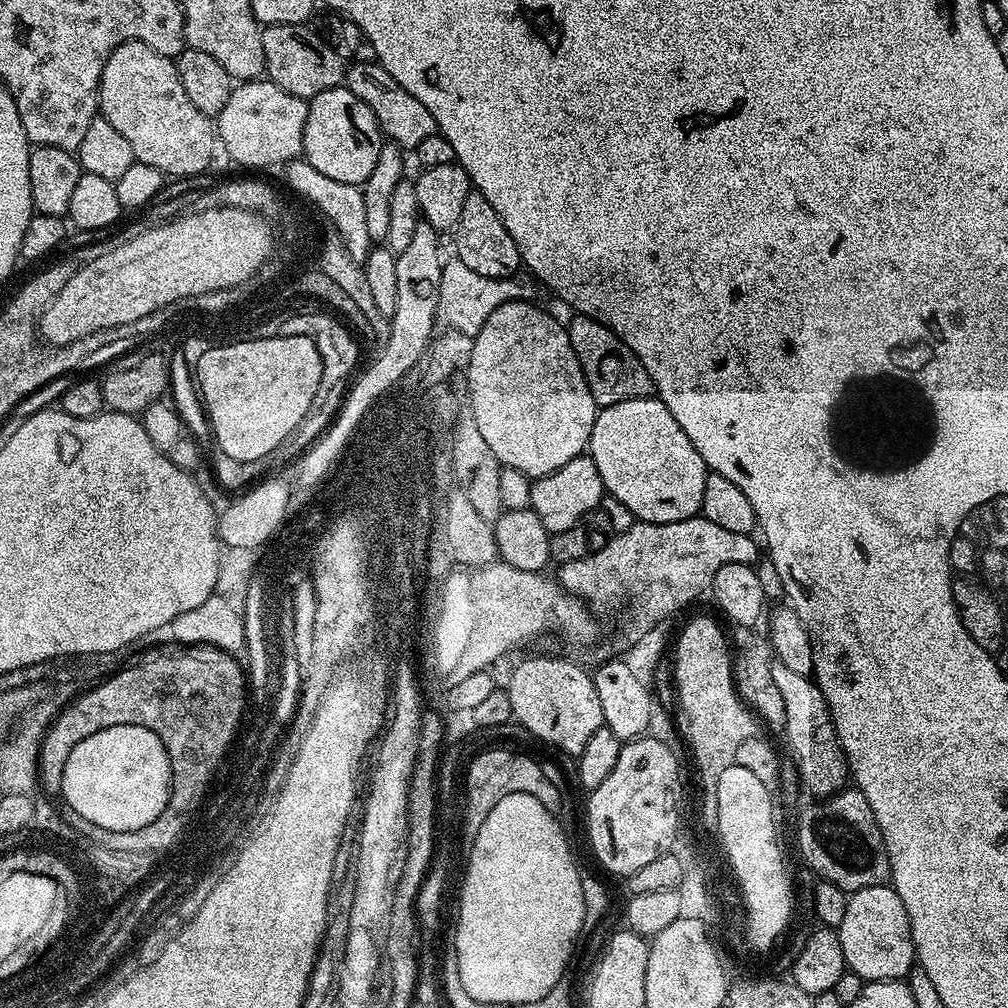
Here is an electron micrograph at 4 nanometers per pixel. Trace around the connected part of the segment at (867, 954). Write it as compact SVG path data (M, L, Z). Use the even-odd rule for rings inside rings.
M874 886L851 893L838 935L847 971L858 974L865 982L900 980L914 967L912 927L902 898L898 898L891 886Z

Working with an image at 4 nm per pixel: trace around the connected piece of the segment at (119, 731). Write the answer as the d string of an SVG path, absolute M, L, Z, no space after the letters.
M116 725L91 734L73 747L73 752L64 766L60 792L71 811L81 816L84 822L92 823L96 830L105 832L129 832L142 826L150 826L168 804L172 786L172 765L168 763L168 751L164 743L150 729L134 725Z

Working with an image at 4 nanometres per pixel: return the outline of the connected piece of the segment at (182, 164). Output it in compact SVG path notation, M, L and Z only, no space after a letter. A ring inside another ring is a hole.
M128 40L112 53L102 70L99 111L130 142L136 160L172 176L204 172L212 160L214 124L186 98L176 65L141 40Z

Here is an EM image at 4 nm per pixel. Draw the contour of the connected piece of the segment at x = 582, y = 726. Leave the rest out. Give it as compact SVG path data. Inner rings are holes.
M548 656L524 660L513 670L506 687L515 723L522 725L537 741L545 740L572 758L579 757L586 742L604 727L595 679L568 660L551 660Z

